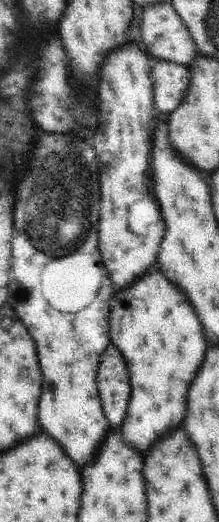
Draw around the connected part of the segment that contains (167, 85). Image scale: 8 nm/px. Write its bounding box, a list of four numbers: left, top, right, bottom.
[152,60,190,113]

